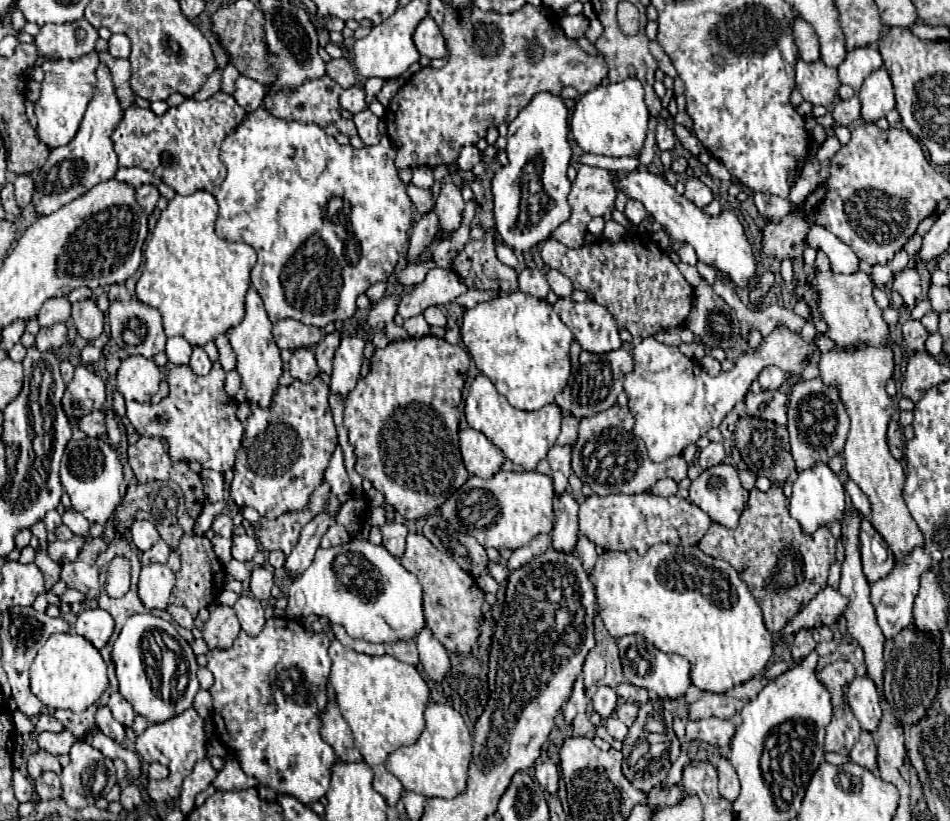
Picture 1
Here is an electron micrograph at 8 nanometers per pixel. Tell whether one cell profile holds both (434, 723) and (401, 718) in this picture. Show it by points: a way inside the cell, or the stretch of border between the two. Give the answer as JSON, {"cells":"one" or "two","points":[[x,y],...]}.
{"cells":"two","points":[[404,790],[399,779],[395,778],[387,770],[387,758],[401,746],[413,745],[417,742],[425,727],[424,711],[430,702]]}

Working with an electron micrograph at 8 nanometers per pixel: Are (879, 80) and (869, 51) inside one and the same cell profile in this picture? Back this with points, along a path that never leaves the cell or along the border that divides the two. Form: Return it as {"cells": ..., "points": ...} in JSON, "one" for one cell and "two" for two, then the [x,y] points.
{"cells":"two","points":[[857,93],[861,89],[863,82],[873,72],[875,72],[875,70],[878,70],[879,68],[881,68],[881,66],[883,66]]}

